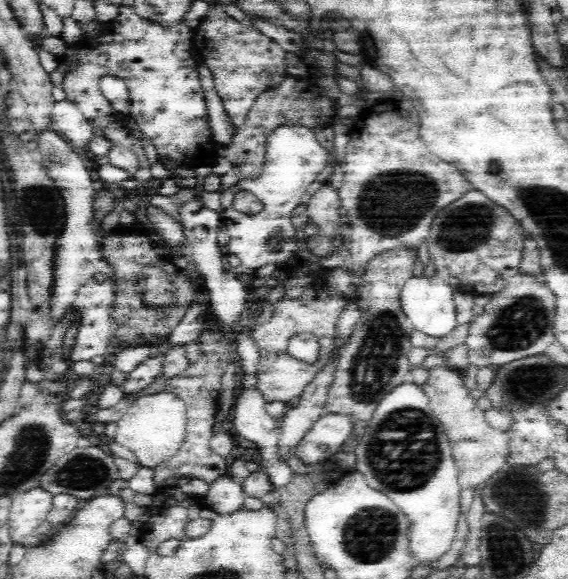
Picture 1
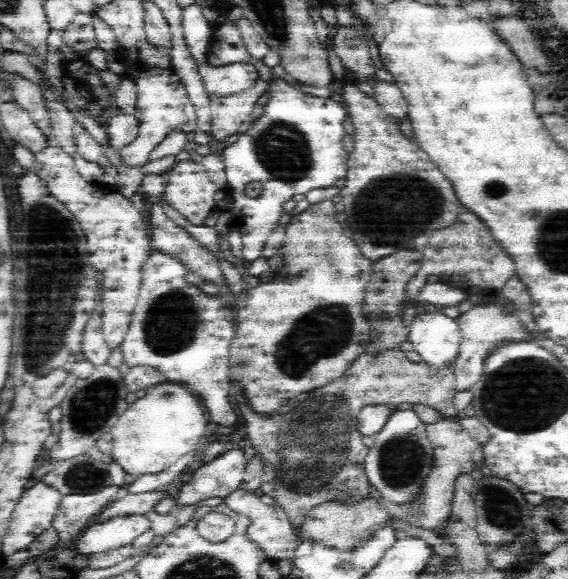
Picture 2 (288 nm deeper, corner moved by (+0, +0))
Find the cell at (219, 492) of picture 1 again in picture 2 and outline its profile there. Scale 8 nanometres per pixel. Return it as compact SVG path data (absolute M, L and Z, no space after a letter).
M232 448L224 454L220 454L216 460L206 462L202 468L194 472L192 482L182 484L182 492L178 494L176 504L198 504L200 500L214 498L214 496L228 496L238 490L238 486L244 482L244 470L246 470L246 456L242 448Z

